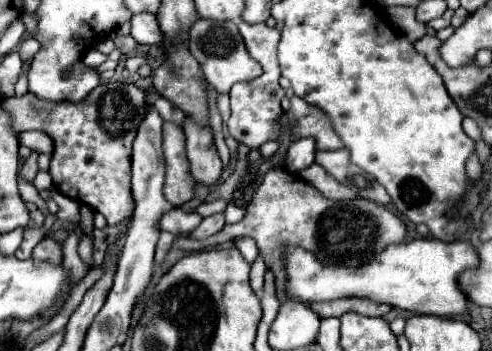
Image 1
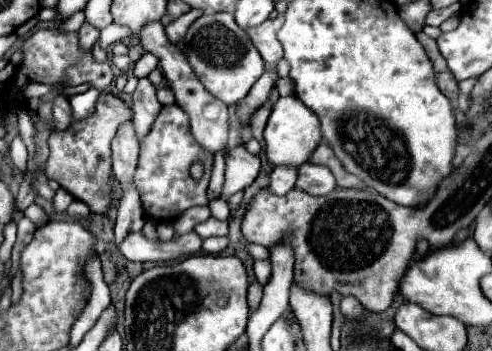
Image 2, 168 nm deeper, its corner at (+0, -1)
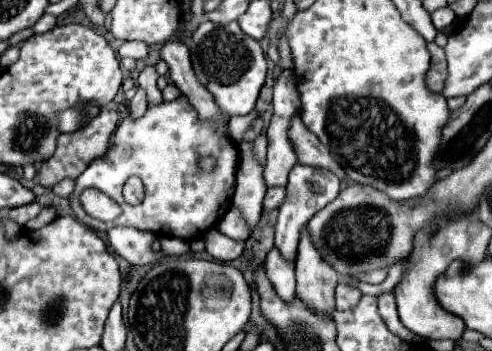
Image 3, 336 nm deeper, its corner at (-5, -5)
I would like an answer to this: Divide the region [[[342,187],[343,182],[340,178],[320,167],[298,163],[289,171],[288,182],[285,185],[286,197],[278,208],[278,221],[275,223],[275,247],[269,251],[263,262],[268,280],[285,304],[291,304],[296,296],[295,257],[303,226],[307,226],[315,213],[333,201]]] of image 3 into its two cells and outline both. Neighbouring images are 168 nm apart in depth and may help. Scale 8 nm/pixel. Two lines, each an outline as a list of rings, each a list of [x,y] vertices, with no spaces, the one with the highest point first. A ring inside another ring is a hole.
[[[301,163],[292,167],[285,185],[286,197],[278,208],[278,221],[275,223],[275,246],[281,251],[281,256],[285,260],[295,260],[303,226],[307,226],[315,213],[328,205],[328,202],[333,201],[342,187],[342,180],[326,169],[301,165]]]
[[[275,246],[267,254],[263,265],[266,276],[278,296],[285,301],[285,304],[291,304],[296,296],[295,260],[285,260],[281,256],[281,251]]]

